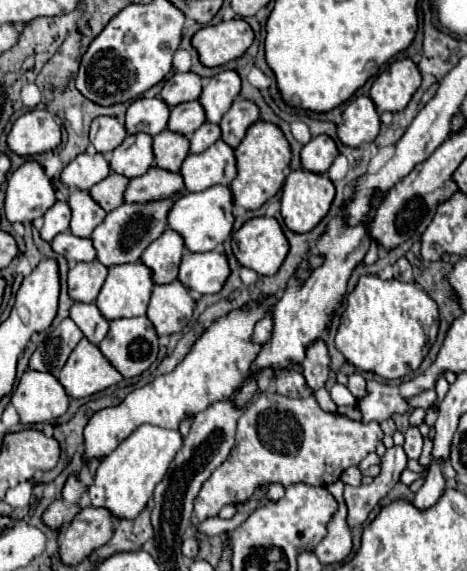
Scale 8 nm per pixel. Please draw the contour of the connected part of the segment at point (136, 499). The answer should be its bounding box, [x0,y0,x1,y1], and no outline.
[88,424,182,520]

